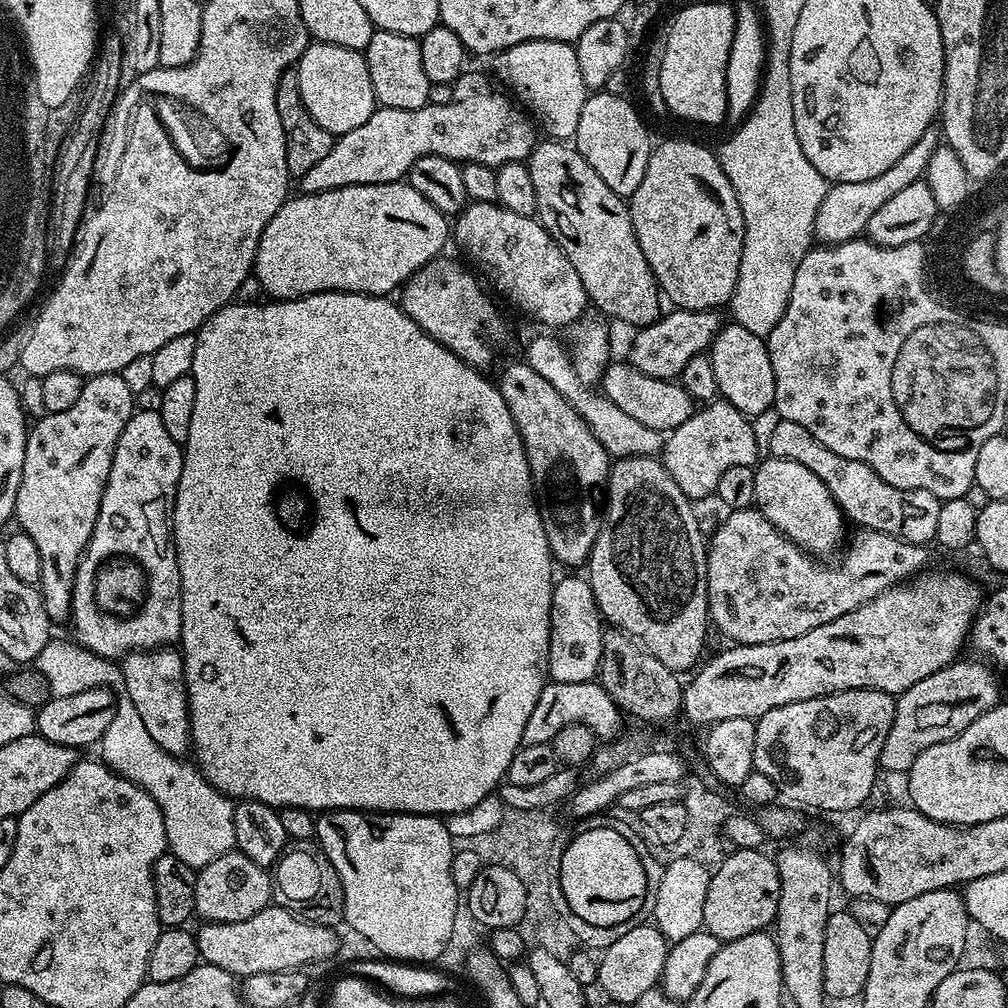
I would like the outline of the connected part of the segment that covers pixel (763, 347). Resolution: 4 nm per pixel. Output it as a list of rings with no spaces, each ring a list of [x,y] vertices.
[[[735,322],[725,323],[710,345],[710,355],[714,366],[714,378],[716,379],[716,391],[723,399],[731,402],[742,415],[749,418],[757,418],[764,411],[774,405],[774,366],[770,362],[770,354],[765,337],[758,334],[750,334],[746,326]]]

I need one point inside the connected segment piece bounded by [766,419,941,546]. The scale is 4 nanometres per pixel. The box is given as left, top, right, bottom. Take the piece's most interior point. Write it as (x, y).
(912, 515)

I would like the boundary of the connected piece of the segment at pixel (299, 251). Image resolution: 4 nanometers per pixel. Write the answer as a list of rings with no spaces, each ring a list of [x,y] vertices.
[[[406,182],[351,184],[334,190],[296,194],[285,200],[274,218],[266,222],[266,230],[262,230],[252,271],[254,280],[268,295],[265,297],[276,302],[297,300],[319,292],[388,296],[407,284],[421,264],[437,259],[443,253],[440,251],[447,240],[450,240],[449,217],[439,212],[431,202],[426,202],[414,186]]]

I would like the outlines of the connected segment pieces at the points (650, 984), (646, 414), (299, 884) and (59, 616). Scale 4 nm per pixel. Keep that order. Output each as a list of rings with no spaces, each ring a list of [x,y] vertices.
[[[649,922],[628,931],[598,956],[597,978],[601,988],[616,1004],[640,1004],[647,992],[657,987],[662,966],[668,957],[670,941]]]
[[[631,362],[609,363],[599,387],[604,397],[614,406],[618,406],[623,413],[630,414],[635,421],[642,422],[643,425],[663,434],[682,426],[682,422],[690,419],[694,411],[694,399],[680,383],[642,374],[642,370],[638,370]]]
[[[296,842],[285,847],[284,853],[271,869],[272,900],[287,912],[303,916],[316,924],[339,925],[344,919],[342,882],[324,851],[312,842]]]
[[[111,372],[101,376],[89,376],[78,394],[78,402],[70,410],[58,410],[41,415],[41,420],[28,429],[26,458],[22,462],[22,478],[16,487],[16,511],[14,520],[19,531],[30,534],[38,546],[38,558],[42,558],[42,576],[38,585],[44,599],[46,614],[54,622],[67,619],[71,611],[73,578],[77,564],[90,540],[94,522],[102,502],[106,478],[110,474],[110,462],[114,458],[114,446],[134,411],[134,395],[120,374]]]

